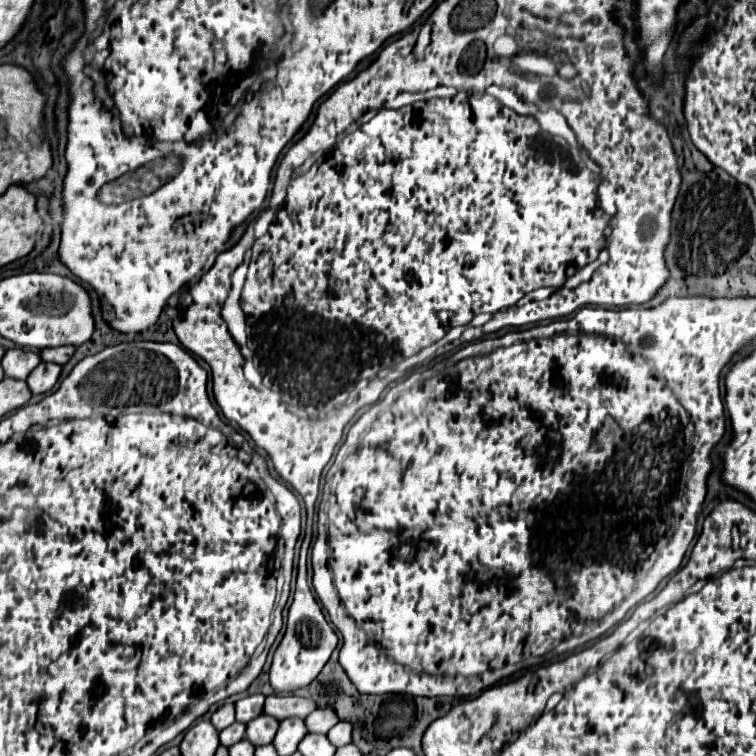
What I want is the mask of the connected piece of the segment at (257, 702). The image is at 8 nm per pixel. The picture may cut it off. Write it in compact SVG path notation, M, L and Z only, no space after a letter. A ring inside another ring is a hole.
M254 694L254 696L246 696L242 700L238 700L236 706L236 720L238 722L250 722L252 718L262 714L262 706L264 706L264 698L262 694Z

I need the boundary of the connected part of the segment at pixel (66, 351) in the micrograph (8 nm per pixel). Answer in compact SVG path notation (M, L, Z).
M58 346L58 348L40 350L42 362L54 362L54 364L66 364L72 354L74 354L74 346Z

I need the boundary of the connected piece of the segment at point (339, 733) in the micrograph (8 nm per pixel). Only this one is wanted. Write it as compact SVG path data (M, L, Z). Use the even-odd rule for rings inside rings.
M338 722L334 728L330 728L328 740L334 742L336 748L346 746L350 742L350 732L352 732L352 724L350 722Z

